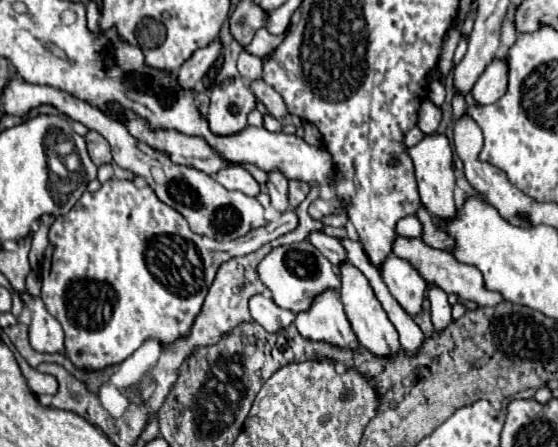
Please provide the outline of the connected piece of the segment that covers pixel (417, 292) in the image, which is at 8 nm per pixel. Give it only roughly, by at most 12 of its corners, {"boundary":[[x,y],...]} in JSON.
{"boundary":[[389,256],[379,272],[409,316],[423,312],[427,282]]}

